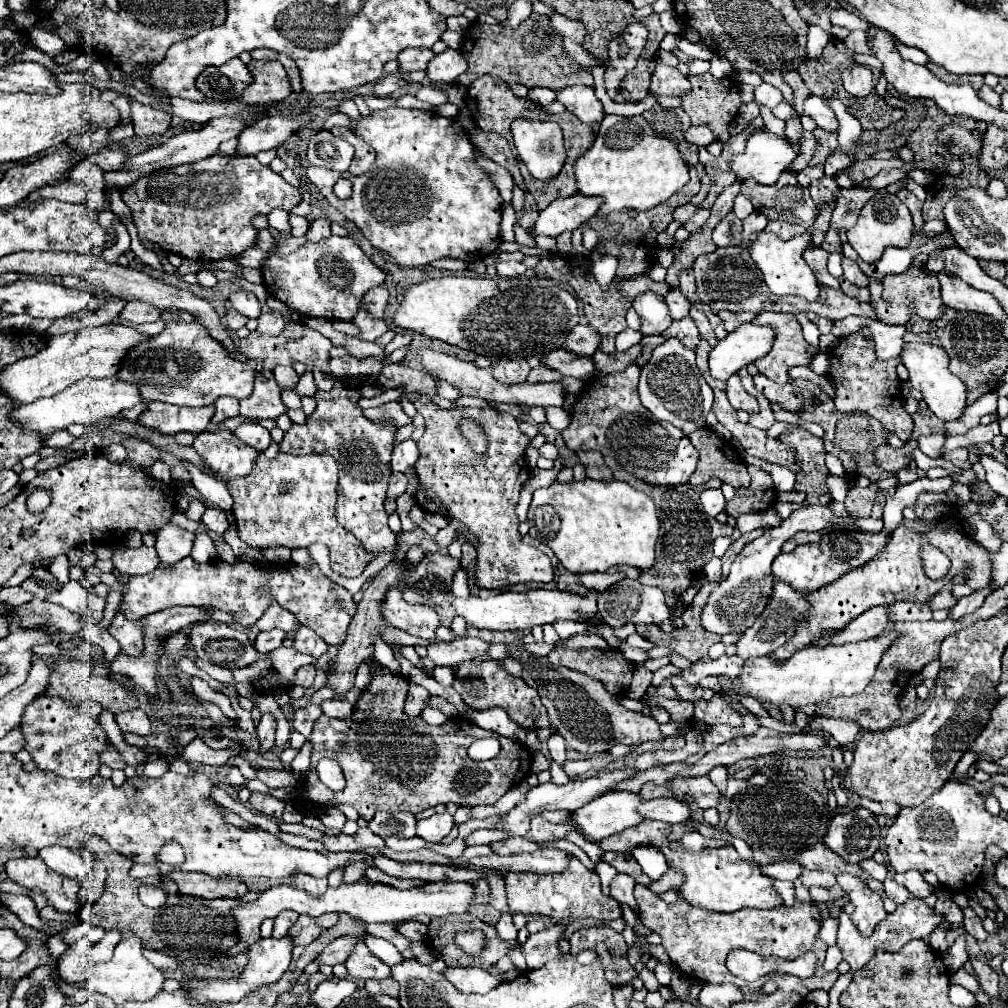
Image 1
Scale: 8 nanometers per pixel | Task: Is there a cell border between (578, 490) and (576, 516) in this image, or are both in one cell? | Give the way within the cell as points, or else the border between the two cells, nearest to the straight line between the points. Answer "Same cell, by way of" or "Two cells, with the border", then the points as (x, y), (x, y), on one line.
Same cell, by way of (576, 503)

